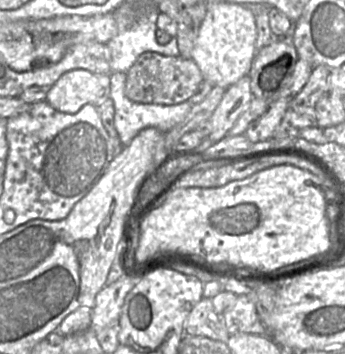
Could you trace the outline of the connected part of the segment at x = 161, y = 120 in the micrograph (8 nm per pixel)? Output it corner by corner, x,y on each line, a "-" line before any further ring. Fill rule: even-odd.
110,73
110,98
114,104
114,127
123,147
129,145
132,139
143,129
153,127
165,133
182,122
192,108
189,101
175,105
144,104
131,101
125,95
127,73

